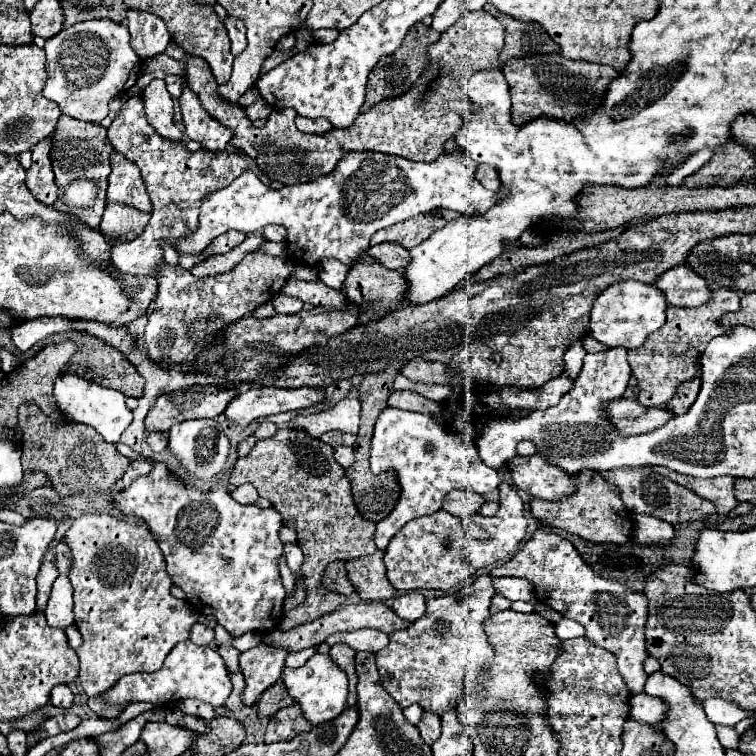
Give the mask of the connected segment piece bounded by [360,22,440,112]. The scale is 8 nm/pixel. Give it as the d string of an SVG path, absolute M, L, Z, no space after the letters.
M416 22L412 26L412 30L408 30L406 38L402 40L400 48L390 54L390 56L382 56L380 62L372 68L372 72L368 74L368 84L366 84L366 100L362 104L362 110L360 112L366 112L368 108L372 108L374 104L378 104L380 100L384 98L390 98L390 96L400 96L404 92L408 92L412 88L412 84L418 80L418 76L422 74L424 66L426 66L426 60L428 60L428 46L432 42L436 42L440 38L440 32L436 32L432 26L424 26L422 22Z

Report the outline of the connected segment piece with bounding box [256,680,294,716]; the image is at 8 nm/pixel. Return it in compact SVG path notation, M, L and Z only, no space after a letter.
M278 680L274 686L270 686L258 700L256 708L258 708L258 714L260 716L272 716L276 714L276 710L284 708L284 706L292 706L294 700L288 696L284 684Z

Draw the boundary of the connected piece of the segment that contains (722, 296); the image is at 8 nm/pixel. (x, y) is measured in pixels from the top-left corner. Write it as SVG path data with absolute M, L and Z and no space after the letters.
M714 288L710 290L710 300L698 308L680 308L680 306L668 306L666 308L666 324L658 328L656 332L648 334L646 342L638 348L628 350L628 364L632 368L632 374L638 380L638 402L646 408L658 408L666 404L672 394L676 392L676 386L684 380L700 378L702 370L698 366L698 360L702 352L706 350L708 342L716 336L728 334L732 328L720 324L720 318L728 312L740 310L740 292L732 288Z

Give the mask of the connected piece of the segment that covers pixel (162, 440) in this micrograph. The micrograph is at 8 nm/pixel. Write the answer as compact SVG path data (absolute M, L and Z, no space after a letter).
M150 432L148 438L146 438L148 446L154 450L154 452L162 452L166 446L168 446L168 434L162 434L162 432Z

